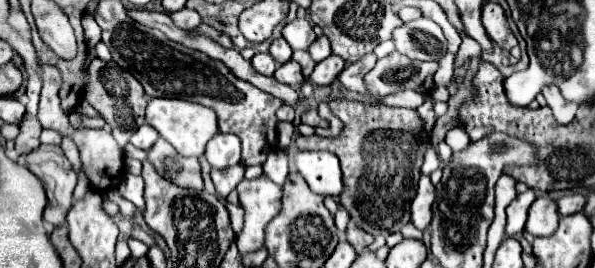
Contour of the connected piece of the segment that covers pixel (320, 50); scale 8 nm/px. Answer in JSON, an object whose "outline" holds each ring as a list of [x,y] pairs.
{"outline":[[[320,36],[320,38],[316,38],[314,40],[314,44],[310,46],[310,56],[316,60],[316,62],[322,62],[324,58],[328,58],[330,54],[332,54],[332,50],[330,50],[330,42],[328,42],[328,38],[326,36]]]}

